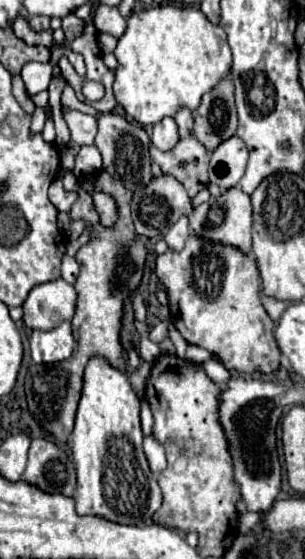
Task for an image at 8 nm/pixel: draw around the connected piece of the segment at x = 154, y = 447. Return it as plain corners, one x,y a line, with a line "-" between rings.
146,435
144,437
144,453
148,457
150,469
154,475
158,475
160,471
164,471
166,467
166,455
164,455
164,447
156,441
154,435

